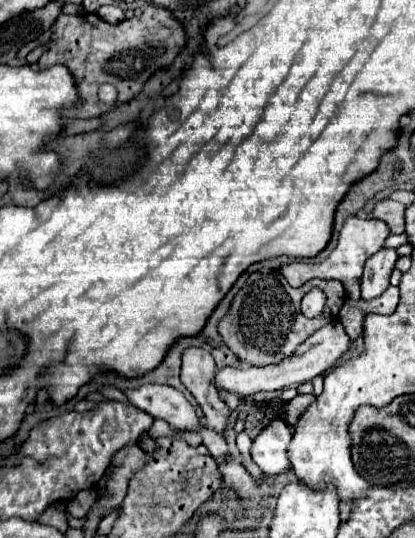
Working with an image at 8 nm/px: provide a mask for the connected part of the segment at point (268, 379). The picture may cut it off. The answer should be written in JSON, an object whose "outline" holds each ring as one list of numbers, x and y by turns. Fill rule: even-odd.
{"outline":[[329,322,327,326,323,326,321,330,317,330,315,334,311,334,289,358,285,358,279,364,271,364,271,366,241,366,241,368,231,368,225,366,225,370,217,370,213,384,217,390,227,390,227,392,235,392,239,396,253,396,255,392,261,390,283,390,289,386,299,386,303,382,313,380,317,374,329,370,341,356,343,352,349,348,349,336,343,330,341,322]]}

